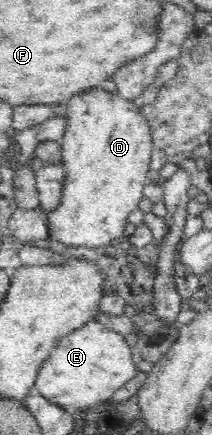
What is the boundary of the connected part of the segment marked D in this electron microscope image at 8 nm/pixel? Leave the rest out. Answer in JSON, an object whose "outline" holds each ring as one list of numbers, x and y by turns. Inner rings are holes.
{"outline":[[100,86,79,92,67,103,65,133,62,136,62,160,65,167,62,205,48,215,49,241,55,240,74,248,98,249,111,246,111,241,122,237,131,212,139,210,144,197,146,174,150,172,154,137,152,127,142,106,116,92]]}

